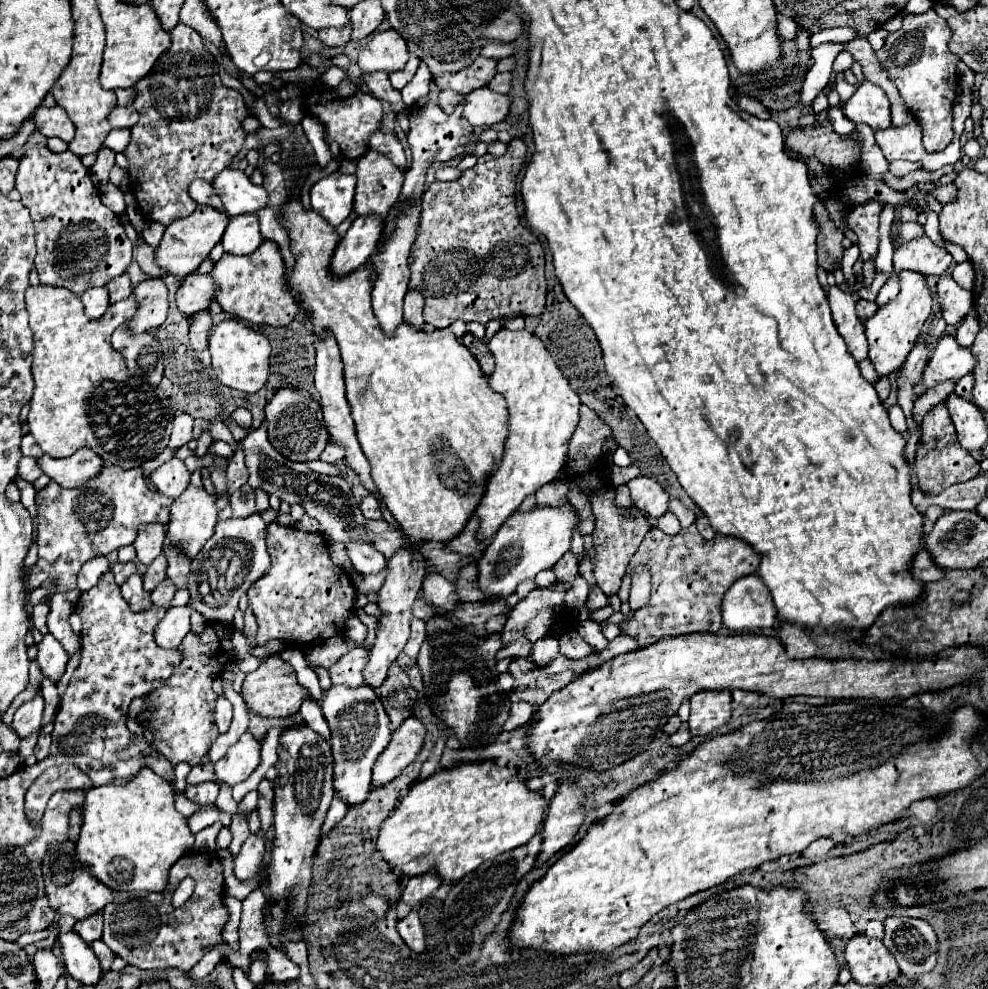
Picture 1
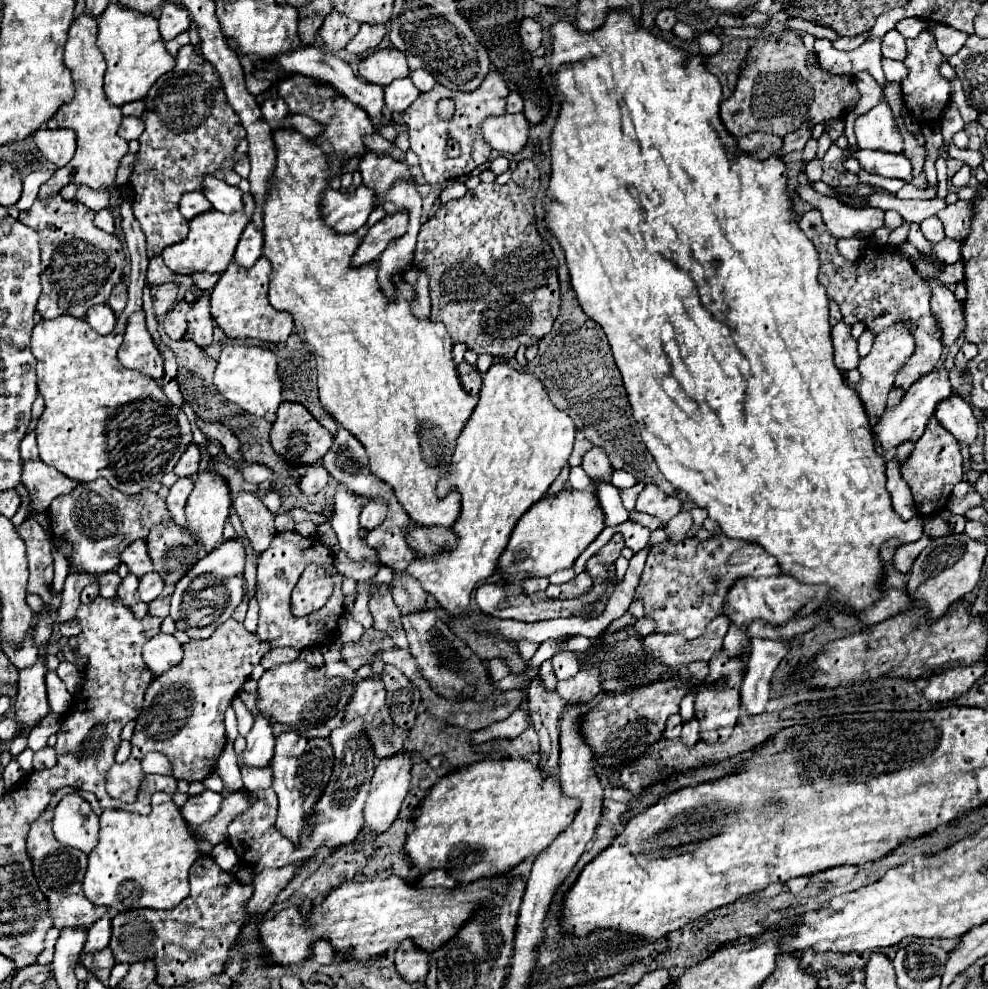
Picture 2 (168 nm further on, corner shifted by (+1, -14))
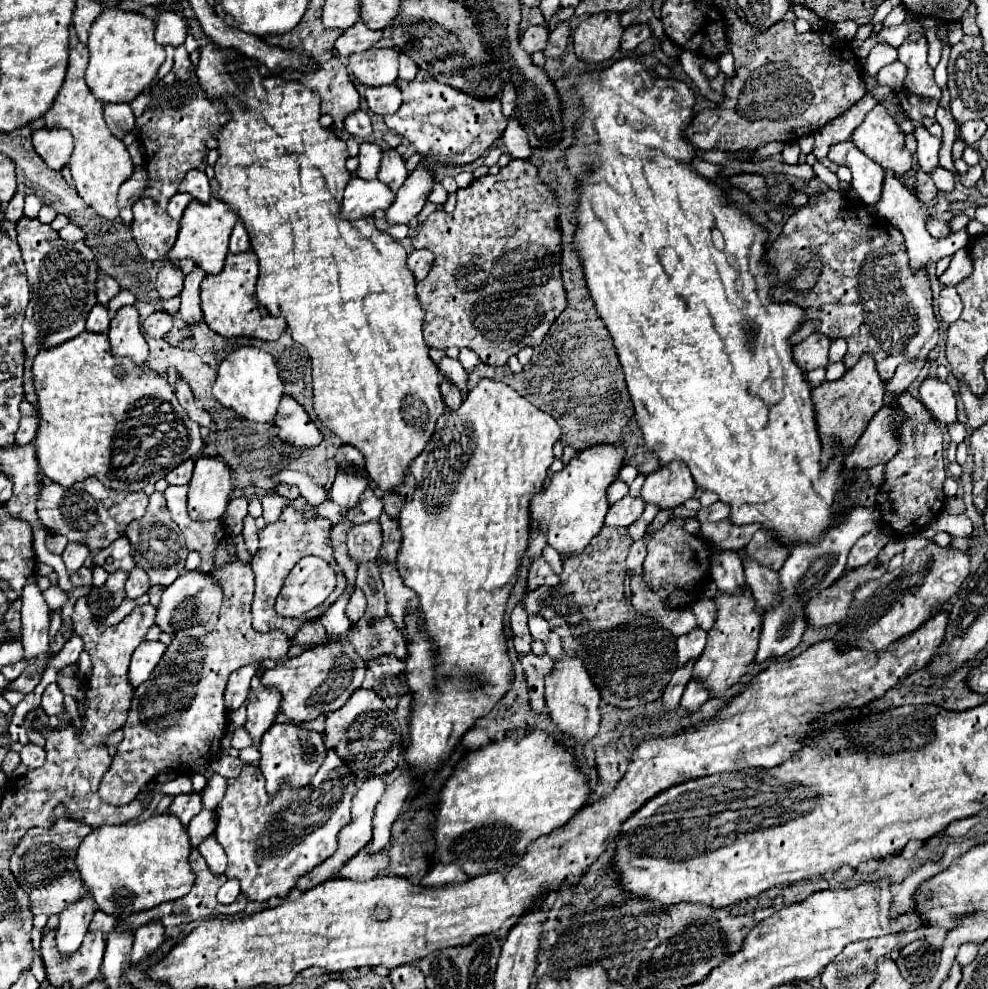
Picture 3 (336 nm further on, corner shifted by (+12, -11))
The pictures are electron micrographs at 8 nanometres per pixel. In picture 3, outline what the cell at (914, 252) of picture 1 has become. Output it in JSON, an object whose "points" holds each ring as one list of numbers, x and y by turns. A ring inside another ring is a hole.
{"points":[[960,249,954,253,950,267,940,277,940,283,946,287,956,287,960,281,964,281,972,273,972,257,968,249]]}

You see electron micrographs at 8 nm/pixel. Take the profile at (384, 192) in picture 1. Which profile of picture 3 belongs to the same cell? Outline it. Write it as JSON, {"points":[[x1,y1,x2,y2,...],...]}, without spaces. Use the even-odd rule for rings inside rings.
{"points":[[364,141,360,145,360,153,358,153,360,167,358,167,356,175,362,179,376,179,378,169,380,169,380,157,382,157,382,149,372,141]]}

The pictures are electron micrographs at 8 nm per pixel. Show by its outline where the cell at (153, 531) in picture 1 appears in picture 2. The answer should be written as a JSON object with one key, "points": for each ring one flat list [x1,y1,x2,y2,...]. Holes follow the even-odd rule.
{"points":[[135,540,135,544,129,544,121,556,121,562,125,562,137,578,151,572,153,564,147,552,147,540]]}

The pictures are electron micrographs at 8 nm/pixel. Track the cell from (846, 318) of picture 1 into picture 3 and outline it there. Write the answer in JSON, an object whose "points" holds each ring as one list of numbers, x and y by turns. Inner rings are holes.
{"points":[[812,333,808,339,794,346,792,357,794,357,794,363,804,373,808,373,816,367,828,365,828,349,830,349,828,337,822,337,820,333]]}

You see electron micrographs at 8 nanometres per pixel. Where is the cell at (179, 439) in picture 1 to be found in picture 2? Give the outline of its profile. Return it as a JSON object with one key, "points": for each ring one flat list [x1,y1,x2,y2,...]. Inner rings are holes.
{"points":[[189,444,185,448,185,452,181,454,181,458,179,458,179,462,177,462,173,472,177,476,193,476,193,474,197,474,197,470,199,470,199,456,201,456,199,448,195,444]]}

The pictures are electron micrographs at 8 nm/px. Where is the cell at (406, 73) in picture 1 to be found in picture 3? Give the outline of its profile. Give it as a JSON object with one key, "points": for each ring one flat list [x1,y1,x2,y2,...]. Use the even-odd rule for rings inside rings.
{"points":[[396,85,368,87,364,97,366,97,370,111,374,111,378,115,392,115,402,105,402,93,396,89]]}

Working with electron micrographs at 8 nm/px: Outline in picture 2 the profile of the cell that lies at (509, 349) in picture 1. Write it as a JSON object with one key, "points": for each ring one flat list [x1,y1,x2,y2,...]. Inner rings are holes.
{"points":[[505,360,491,364,487,374,483,376,479,404,475,406,463,432,459,434,449,476,445,476,437,486,439,496,445,496,451,488,457,488,461,492,461,516,453,526,453,532,457,534,459,542,447,554,415,560,405,570,405,574,419,580,423,590,429,592,439,602,439,606,443,606,455,616,465,614,471,600,471,592,477,582,489,578,497,570,497,558,507,546,515,522,545,496,559,472,569,464,567,460,573,450,575,432,577,428,573,420,563,410,557,410,551,404,543,382,533,372,529,372,527,368,517,370,511,366,511,362]]}

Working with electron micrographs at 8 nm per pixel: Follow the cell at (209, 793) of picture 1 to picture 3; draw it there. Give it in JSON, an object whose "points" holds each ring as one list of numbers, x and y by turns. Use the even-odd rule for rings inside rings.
{"points":[[192,793,192,795,176,795,168,807,168,813,178,817,178,821,188,827,190,819,196,817,202,811,202,799,200,793]]}

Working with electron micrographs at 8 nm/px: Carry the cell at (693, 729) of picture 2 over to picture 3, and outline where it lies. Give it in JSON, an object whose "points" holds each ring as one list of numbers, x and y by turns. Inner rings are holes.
{"points":[[692,679,692,681,688,683,684,695,682,695,680,705,682,705,684,709,688,709,688,711,696,711,708,697,710,697,708,689,706,689,698,679]]}

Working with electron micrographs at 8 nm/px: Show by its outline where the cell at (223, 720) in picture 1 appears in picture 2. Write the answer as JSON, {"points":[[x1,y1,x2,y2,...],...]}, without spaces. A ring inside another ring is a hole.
{"points":[[227,740,225,746,223,746,223,752,217,760,217,768,219,768,219,776,221,780,225,782,225,790,223,794,229,794,229,792,237,792,243,788,243,780,241,780,241,772,239,772,239,766,237,766,237,760,235,760,235,750,233,750,233,742]]}

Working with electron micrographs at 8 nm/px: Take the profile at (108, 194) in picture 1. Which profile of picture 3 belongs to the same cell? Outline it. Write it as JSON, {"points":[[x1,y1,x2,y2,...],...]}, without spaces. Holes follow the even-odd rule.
{"points":[[68,223,66,227,62,227,62,229,58,231,58,235,60,235,62,239,66,239,66,241,82,241,82,239,84,239,84,233,82,233,82,229,74,227,72,223]]}

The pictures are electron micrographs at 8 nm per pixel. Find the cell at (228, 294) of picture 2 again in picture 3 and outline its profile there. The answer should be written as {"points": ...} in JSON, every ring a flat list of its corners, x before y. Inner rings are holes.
{"points":[[252,249,242,253,228,253,222,273,206,275,202,281,202,313,206,325,222,335,224,339,232,337,254,337,262,341,276,341,284,329,286,321,282,317,272,317,266,307,254,299,258,279,258,257]]}

